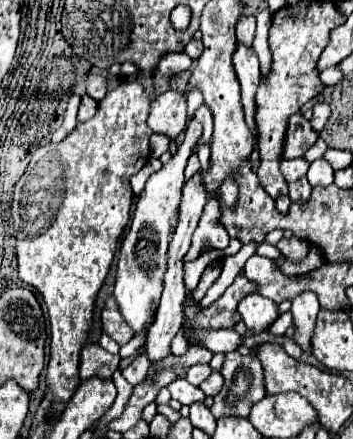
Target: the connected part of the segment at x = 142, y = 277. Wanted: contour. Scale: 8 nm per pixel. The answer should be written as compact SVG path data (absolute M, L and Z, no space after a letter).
M191 119L185 129L185 139L179 145L177 153L159 169L155 171L147 183L141 195L135 201L135 211L133 219L129 225L129 231L123 237L121 249L119 249L119 261L117 261L117 281L115 281L115 299L119 305L121 315L129 323L129 327L137 333L141 331L151 317L155 315L155 309L161 299L163 291L163 275L167 271L167 245L171 239L171 229L173 229L173 219L179 209L179 193L183 189L183 171L187 165L187 159L195 151L199 137L203 129L199 122Z

